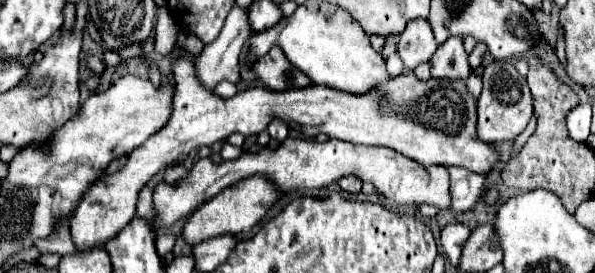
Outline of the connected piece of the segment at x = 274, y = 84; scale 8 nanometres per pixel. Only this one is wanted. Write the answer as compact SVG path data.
M273 46L265 56L257 58L257 62L249 66L249 70L257 76L257 80L263 82L263 86L275 92L305 88L311 84L311 80L285 58L279 46Z

